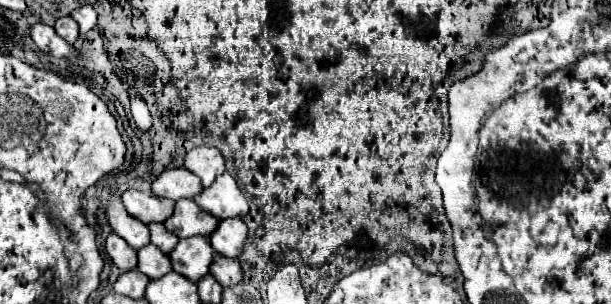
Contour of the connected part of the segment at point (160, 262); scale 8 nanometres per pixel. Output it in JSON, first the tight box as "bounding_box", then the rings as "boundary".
{"bounding_box":[138,244,172,280],"boundary":[[[148,244],[146,248],[138,250],[138,270],[144,272],[150,280],[158,280],[172,270],[170,258],[162,254],[154,244]]]}

